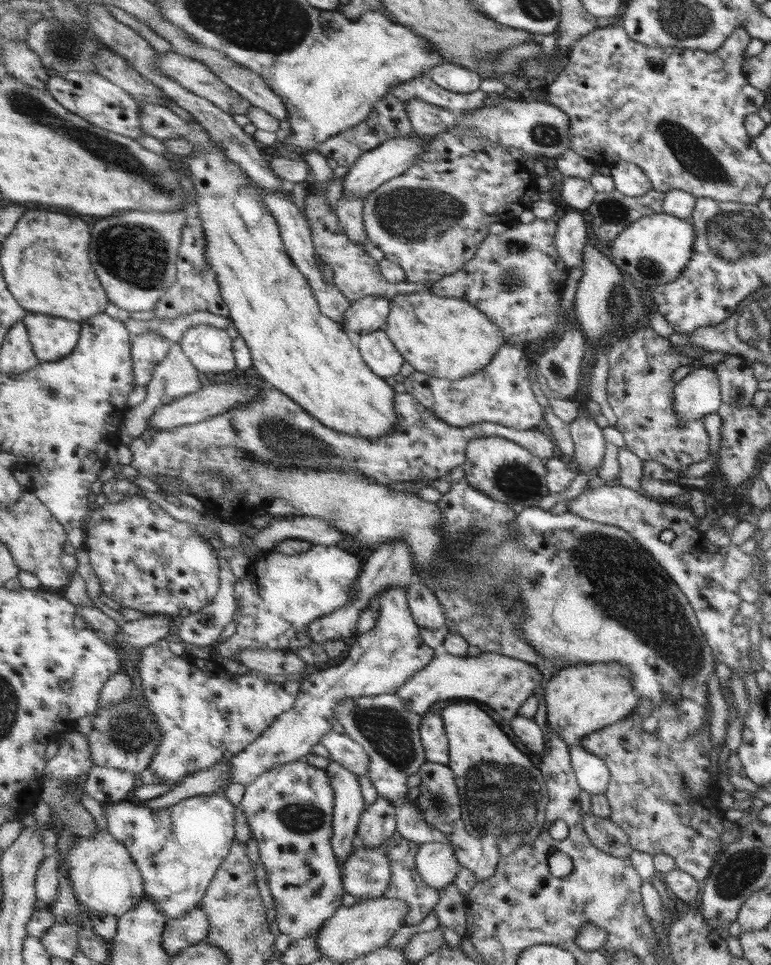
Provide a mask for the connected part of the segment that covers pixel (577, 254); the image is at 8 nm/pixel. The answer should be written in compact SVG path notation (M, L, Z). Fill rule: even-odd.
M572 209L558 220L557 238L555 246L566 262L575 269L584 262L585 246L587 246L587 227L590 220L583 218L579 210Z

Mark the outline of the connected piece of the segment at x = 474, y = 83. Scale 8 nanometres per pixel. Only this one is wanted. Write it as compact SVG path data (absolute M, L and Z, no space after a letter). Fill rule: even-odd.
M453 63L440 64L432 68L429 75L436 83L439 83L439 86L447 87L447 90L461 94L479 90L483 79L477 72L471 72L468 68L463 68Z

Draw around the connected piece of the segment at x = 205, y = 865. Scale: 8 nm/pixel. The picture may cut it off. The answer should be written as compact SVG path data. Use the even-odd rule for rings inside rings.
M221 794L191 797L167 808L155 809L133 802L103 803L107 830L130 850L142 871L146 894L169 919L186 916L197 908L229 856L235 840L238 808Z

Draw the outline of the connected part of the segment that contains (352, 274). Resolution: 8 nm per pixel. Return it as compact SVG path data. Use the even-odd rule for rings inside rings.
M313 185L309 186L309 193L305 200L305 213L312 224L311 238L316 251L317 260L320 267L325 264L329 266L334 274L334 283L342 290L349 302L355 302L368 296L384 296L387 298L395 298L399 294L430 292L433 282L427 284L407 284L407 280L403 282L389 282L382 273L380 263L375 261L369 252L365 250L363 243L355 243L347 237L347 232L341 226L339 217L335 210L327 203L327 196L314 193ZM323 262L323 265L321 264Z

